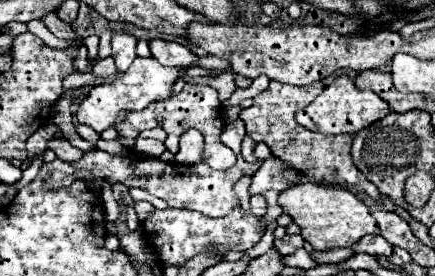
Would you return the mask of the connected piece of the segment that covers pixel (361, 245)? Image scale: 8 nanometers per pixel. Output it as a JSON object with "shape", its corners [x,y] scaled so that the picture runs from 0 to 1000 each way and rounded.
{"shape":[[[834,855],[811,899],[811,920],[853,920],[853,928],[899,928],[903,891],[880,855]]]}

